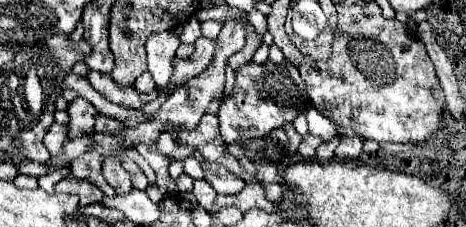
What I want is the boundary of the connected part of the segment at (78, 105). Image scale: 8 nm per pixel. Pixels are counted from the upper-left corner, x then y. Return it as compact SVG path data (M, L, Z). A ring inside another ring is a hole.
M78 96L74 102L70 102L68 110L70 114L70 136L82 136L82 134L92 134L94 132L94 122L98 116L98 110L82 96Z

